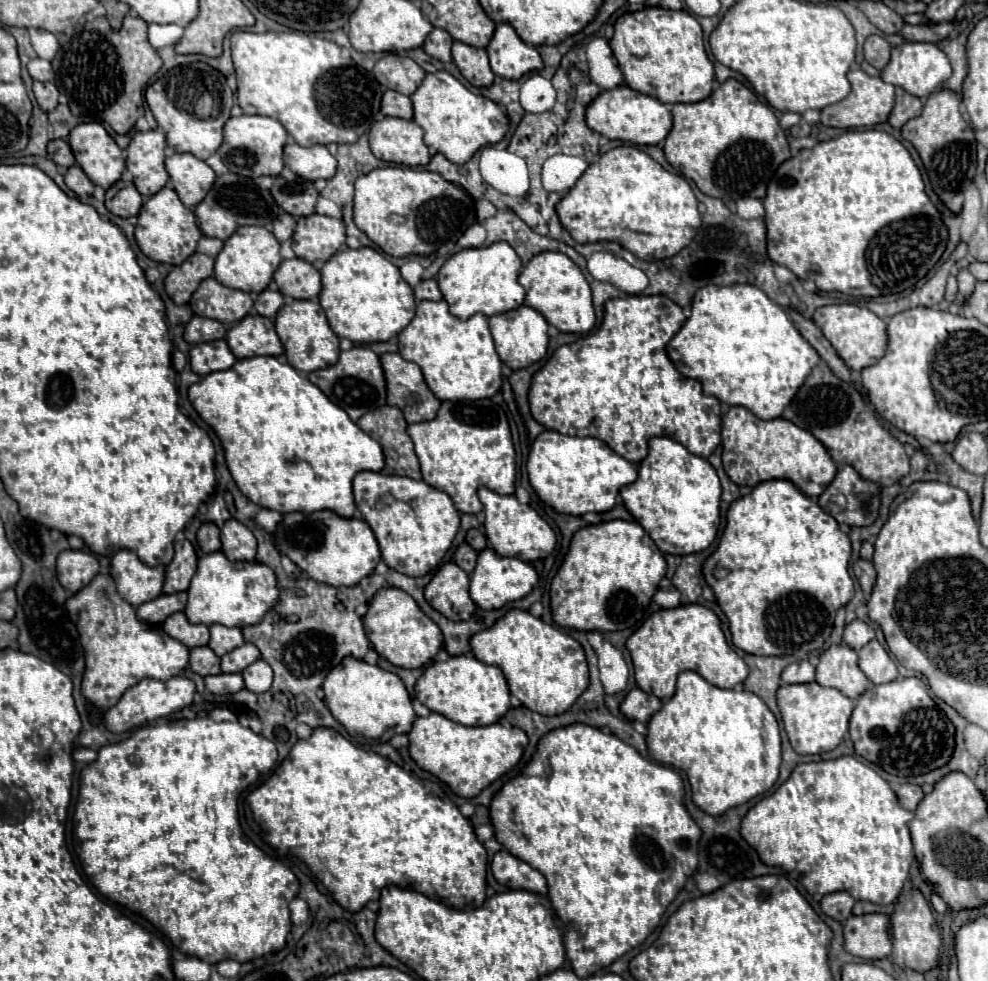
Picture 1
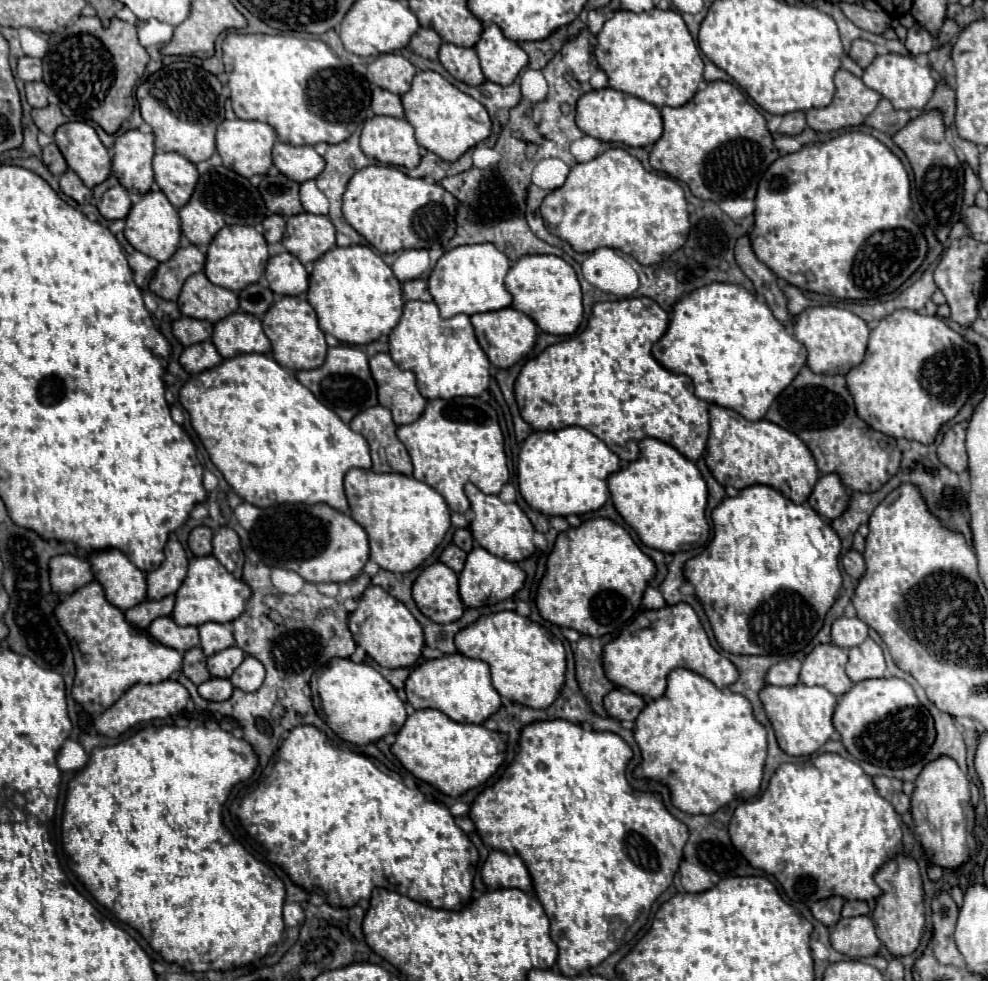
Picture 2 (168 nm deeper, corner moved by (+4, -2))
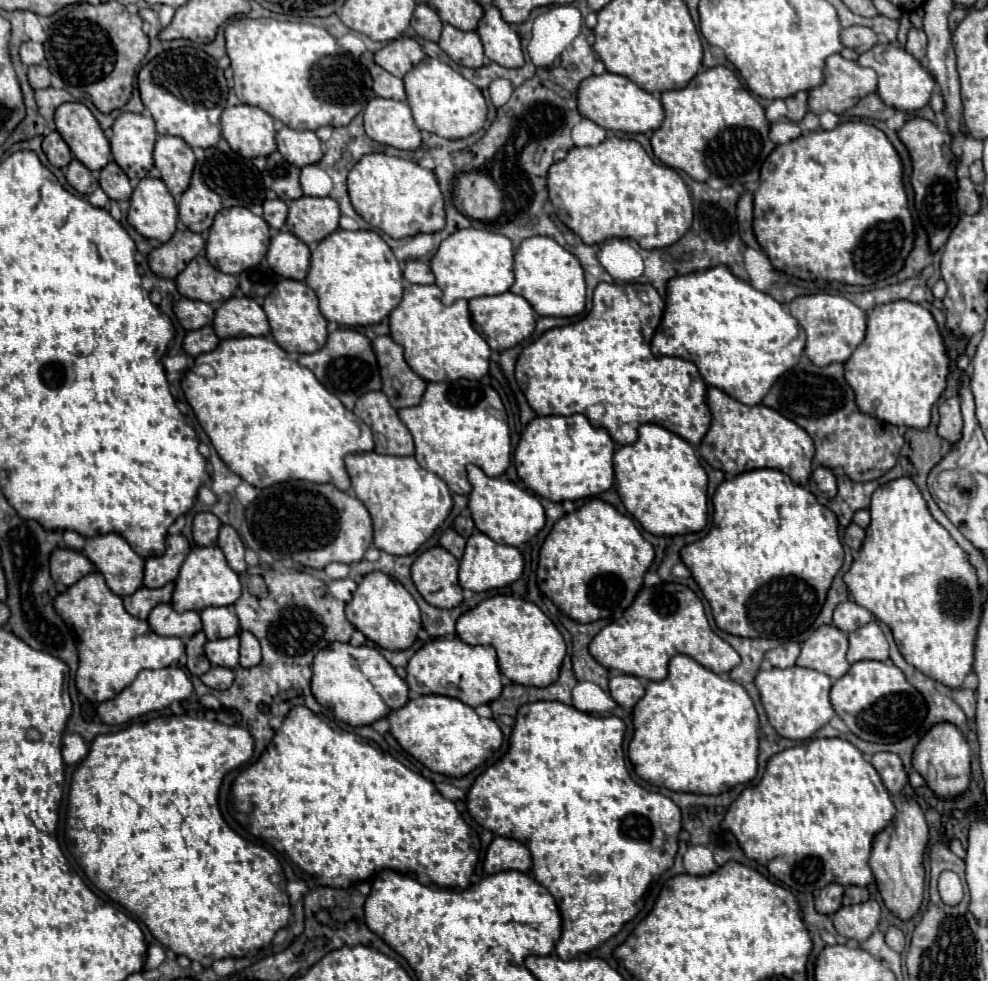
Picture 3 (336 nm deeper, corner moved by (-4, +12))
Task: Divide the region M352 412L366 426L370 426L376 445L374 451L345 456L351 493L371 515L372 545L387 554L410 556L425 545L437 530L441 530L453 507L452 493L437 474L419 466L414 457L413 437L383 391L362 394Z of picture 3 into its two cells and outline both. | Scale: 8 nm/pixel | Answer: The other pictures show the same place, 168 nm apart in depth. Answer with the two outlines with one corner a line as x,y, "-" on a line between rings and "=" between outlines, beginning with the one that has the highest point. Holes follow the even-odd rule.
371,391
362,394
352,410
366,426
370,426
376,443
374,452
393,456
414,456
413,437
403,422
398,411
391,406
383,391
=
377,452
347,454
345,469
351,480
351,493
371,515
373,543
377,549
395,556
416,553
430,537
441,530
453,507
452,493
437,474
419,466
414,456
393,456

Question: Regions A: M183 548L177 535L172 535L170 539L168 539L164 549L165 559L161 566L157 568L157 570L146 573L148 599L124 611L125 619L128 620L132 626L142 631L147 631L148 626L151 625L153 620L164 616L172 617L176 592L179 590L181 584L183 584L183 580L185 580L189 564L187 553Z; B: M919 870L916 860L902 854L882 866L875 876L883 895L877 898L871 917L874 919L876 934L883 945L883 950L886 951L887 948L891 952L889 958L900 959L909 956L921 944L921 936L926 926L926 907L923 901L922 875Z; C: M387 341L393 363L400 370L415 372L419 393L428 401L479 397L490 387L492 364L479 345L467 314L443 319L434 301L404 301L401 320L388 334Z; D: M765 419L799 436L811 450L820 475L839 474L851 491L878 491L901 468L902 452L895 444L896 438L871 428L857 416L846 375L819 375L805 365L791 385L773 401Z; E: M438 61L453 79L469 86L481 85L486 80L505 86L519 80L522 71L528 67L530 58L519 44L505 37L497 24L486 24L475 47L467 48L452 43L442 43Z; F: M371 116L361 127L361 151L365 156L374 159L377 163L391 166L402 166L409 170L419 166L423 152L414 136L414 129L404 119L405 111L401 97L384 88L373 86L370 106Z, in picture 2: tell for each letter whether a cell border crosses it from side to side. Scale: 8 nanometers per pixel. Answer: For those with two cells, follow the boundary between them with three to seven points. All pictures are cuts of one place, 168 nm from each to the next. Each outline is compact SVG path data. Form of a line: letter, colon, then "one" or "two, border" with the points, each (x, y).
A: two, border (175, 595), (165, 595), (160, 599), (148, 599)
B: one
C: one
D: one
E: two, border (474, 47), (473, 49), (478, 56), (482, 74), (486, 79)
F: two, border (371, 114), (391, 115), (403, 119)

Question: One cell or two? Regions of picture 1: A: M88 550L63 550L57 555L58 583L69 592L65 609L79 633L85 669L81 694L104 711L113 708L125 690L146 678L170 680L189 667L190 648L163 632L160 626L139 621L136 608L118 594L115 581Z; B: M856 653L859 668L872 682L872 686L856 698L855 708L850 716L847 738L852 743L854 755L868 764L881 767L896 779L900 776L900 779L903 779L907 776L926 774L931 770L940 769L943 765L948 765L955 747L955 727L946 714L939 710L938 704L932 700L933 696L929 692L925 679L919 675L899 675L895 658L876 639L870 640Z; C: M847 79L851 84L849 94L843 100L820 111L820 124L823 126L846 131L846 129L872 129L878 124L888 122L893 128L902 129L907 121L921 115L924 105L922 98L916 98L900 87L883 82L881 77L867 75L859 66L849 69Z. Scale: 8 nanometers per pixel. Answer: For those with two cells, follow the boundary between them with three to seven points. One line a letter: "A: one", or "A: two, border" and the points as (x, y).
A: two, border (101, 569), (83, 588), (69, 594)
B: two, border (901, 677), (886, 681), (872, 685)
C: two, border (896, 87), (894, 89), (894, 103), (888, 114), (887, 121)

